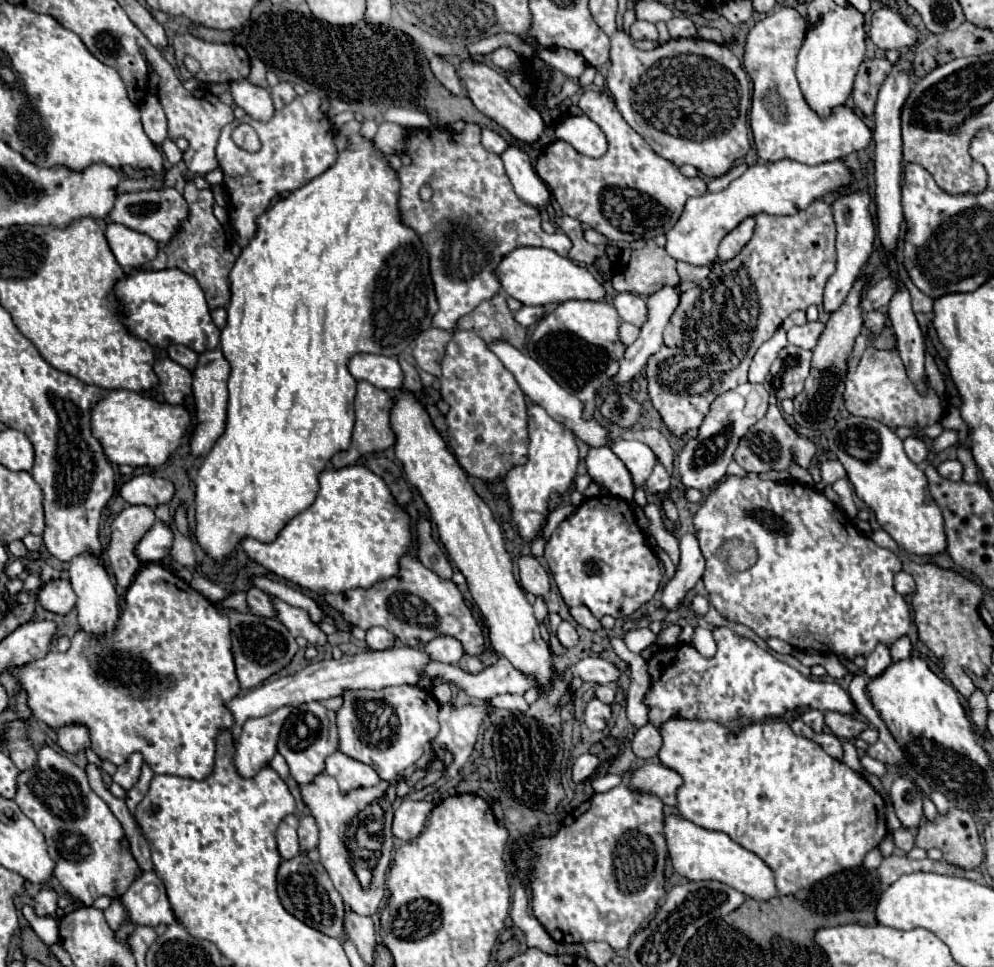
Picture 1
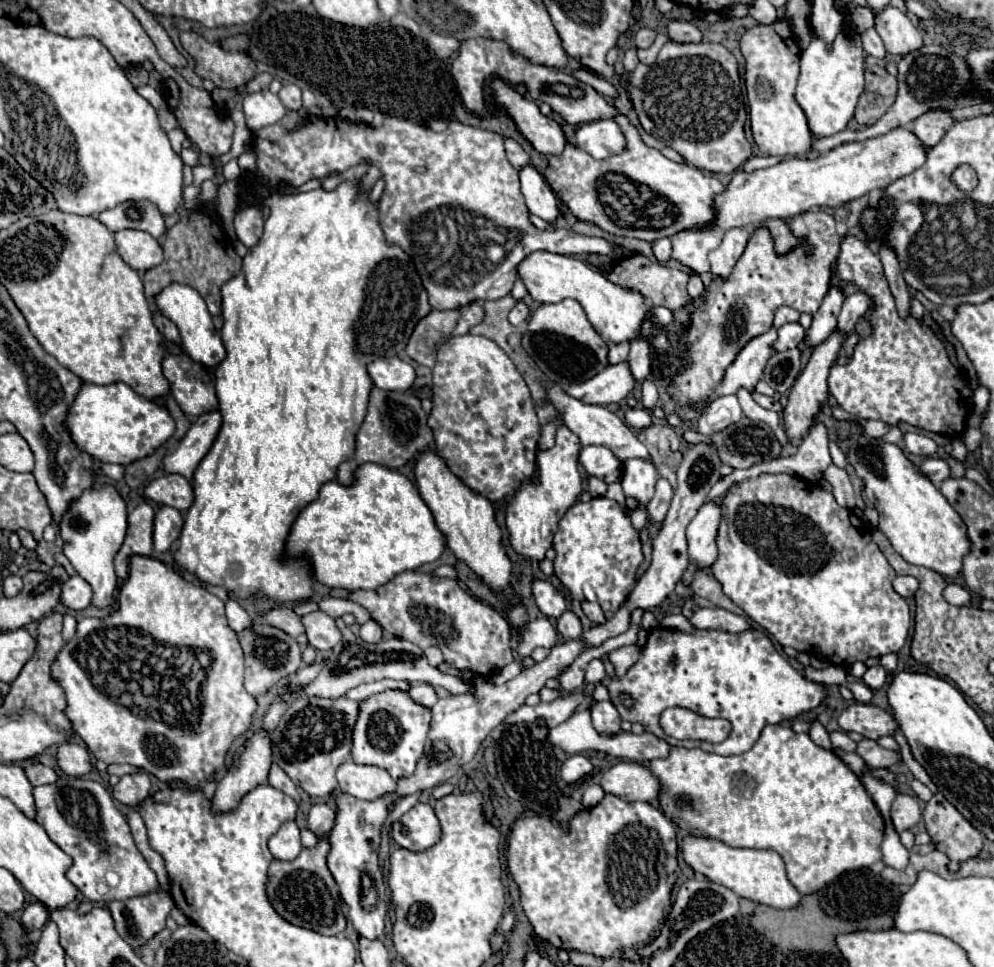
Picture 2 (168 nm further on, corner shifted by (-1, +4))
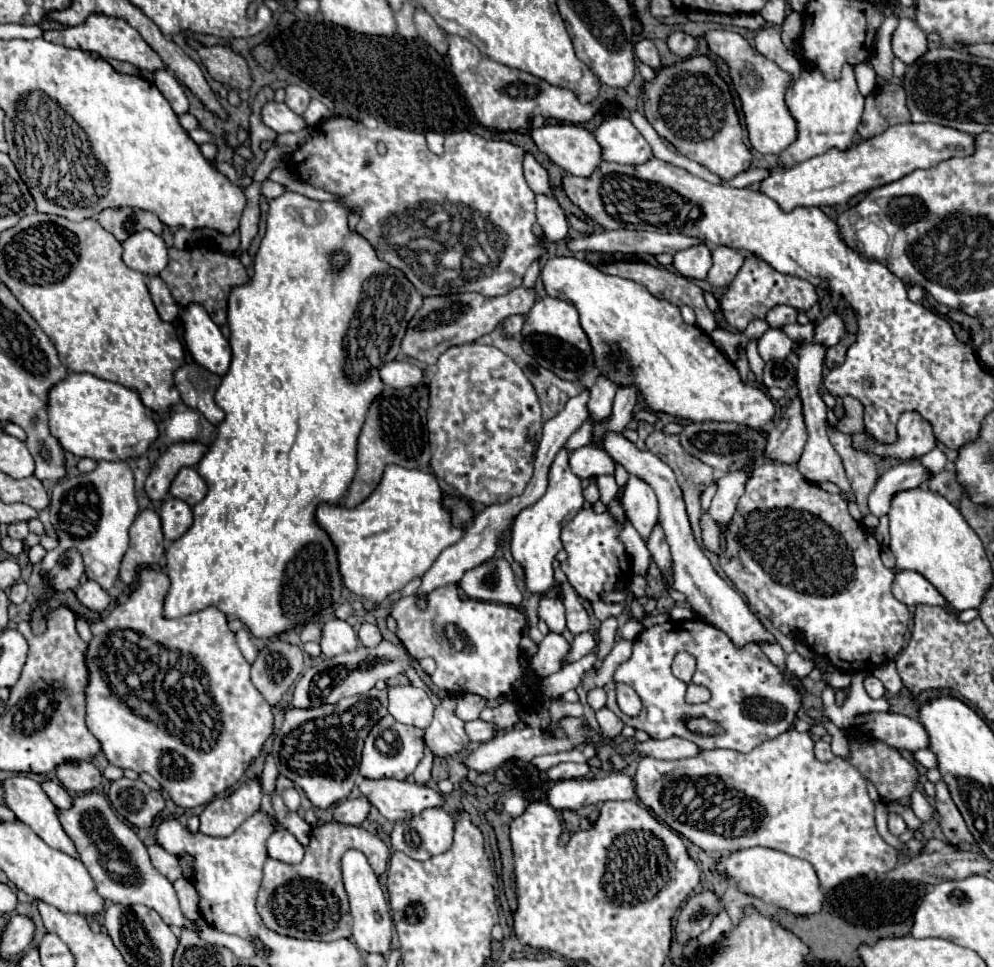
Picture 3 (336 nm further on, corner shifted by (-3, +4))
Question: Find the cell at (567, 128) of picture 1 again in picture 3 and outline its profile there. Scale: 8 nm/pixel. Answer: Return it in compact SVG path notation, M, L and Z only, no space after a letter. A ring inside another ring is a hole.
M611 117L603 121L593 131L593 135L601 145L603 161L637 165L653 157L649 143L635 129L635 125L625 117Z

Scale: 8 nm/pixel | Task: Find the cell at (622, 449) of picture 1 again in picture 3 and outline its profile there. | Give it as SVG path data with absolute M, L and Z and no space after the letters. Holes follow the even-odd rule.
M629 475L627 487L623 491L623 507L633 523L633 527L639 531L639 535L647 541L653 525L657 523L657 497L649 483L645 483L637 475Z

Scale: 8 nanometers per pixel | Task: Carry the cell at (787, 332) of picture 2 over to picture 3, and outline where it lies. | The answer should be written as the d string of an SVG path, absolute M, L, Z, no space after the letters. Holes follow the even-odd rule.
M769 329L759 341L759 355L763 361L787 359L793 353L793 341L781 329Z

